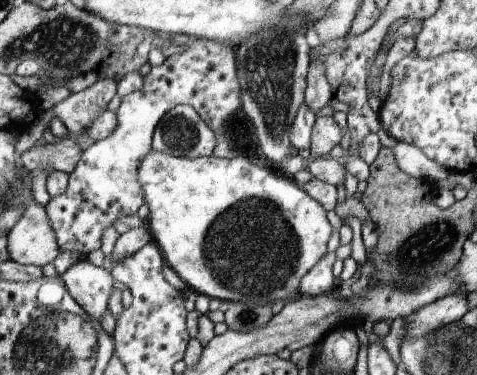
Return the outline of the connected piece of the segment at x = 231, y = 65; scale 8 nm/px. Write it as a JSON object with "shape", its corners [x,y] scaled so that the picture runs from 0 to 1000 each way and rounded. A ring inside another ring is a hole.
{"shape":[[[407,99],[396,107],[390,133],[352,149],[333,176],[321,176],[314,192],[300,203],[300,227],[291,243],[254,261],[252,283],[243,293],[243,341],[231,363],[176,397],[155,459],[145,464],[140,509],[107,528],[94,549],[126,667],[164,667],[172,680],[184,680],[210,661],[220,608],[237,603],[239,592],[258,576],[287,571],[304,528],[300,496],[291,483],[291,443],[300,421],[321,400],[321,352],[348,299],[373,280],[405,283],[453,363],[472,357],[478,309],[486,309],[491,299],[499,301],[507,283],[507,232],[497,192],[497,144],[482,115]]]}

